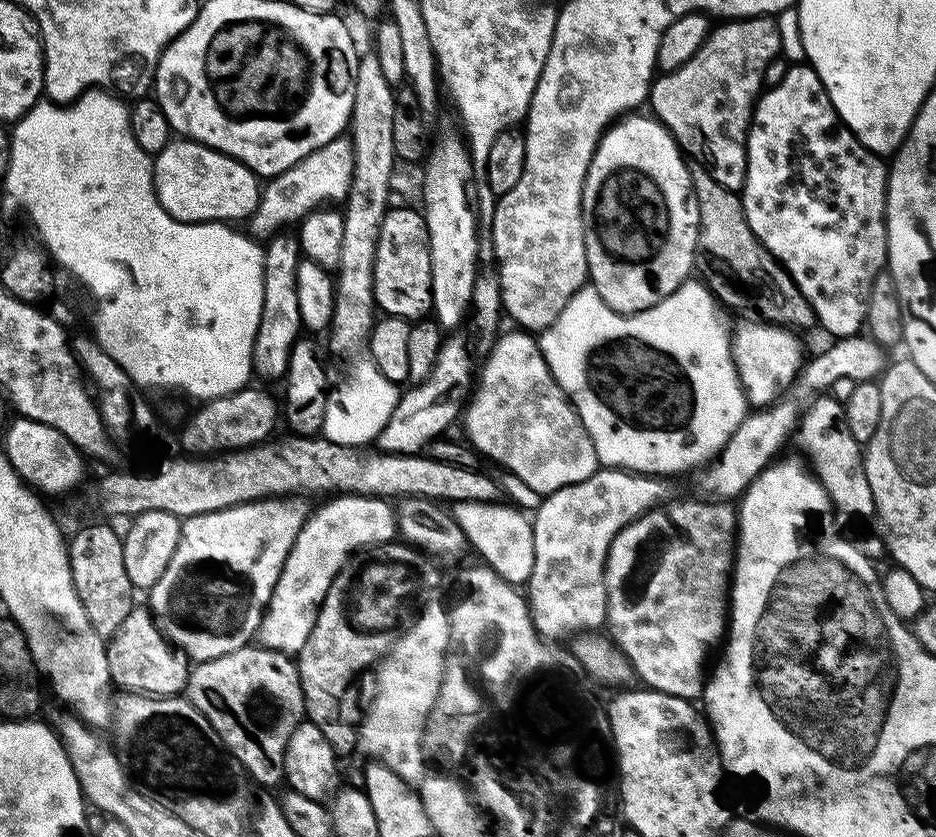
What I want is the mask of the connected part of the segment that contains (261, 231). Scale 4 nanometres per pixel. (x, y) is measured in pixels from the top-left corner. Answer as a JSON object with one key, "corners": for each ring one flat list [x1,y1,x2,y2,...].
{"corners":[[334,138,330,143,315,148,306,158,299,160,281,176,273,176,263,185,262,195,255,212,250,217,251,235,256,238,271,238,287,224,299,225,311,212,323,209,327,200,347,201,348,191,354,174,352,141,348,138]]}

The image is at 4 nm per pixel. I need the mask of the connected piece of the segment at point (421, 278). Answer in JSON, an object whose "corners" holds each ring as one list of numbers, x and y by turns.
{"corners":[[389,207,378,234,372,267,376,307,383,315,400,316,409,322,423,321,433,311,431,248,423,215,412,208]]}

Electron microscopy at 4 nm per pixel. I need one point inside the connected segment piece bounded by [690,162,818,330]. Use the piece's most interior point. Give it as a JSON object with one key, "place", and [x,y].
{"place":[724,233]}

